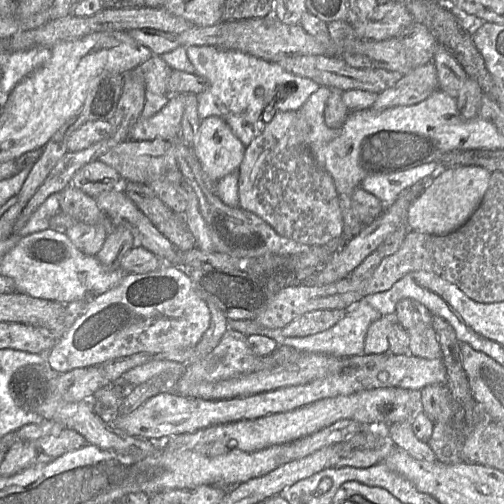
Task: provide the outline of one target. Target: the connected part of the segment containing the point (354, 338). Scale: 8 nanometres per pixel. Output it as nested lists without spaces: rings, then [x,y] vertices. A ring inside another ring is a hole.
[[[360,301],[348,309],[346,316],[330,329],[305,337],[287,337],[282,334],[281,329],[264,329],[258,335],[266,336],[275,340],[278,345],[288,345],[302,353],[322,353],[338,358],[364,355],[364,343],[368,328],[374,321],[381,318],[382,314],[366,302]]]

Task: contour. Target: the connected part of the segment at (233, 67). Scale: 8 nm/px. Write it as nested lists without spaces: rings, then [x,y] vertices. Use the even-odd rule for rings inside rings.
[[[179,46],[161,57],[172,69],[196,73],[207,80],[207,89],[198,95],[200,120],[210,116],[222,118],[246,147],[263,133],[278,112],[299,110],[320,88],[312,79],[288,72],[276,62],[237,50]]]

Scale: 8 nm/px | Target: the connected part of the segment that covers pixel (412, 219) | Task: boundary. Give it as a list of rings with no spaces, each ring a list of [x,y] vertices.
[[[480,166],[449,167],[413,202],[407,214],[411,231],[447,235],[460,228],[480,205],[490,183],[491,172]]]

